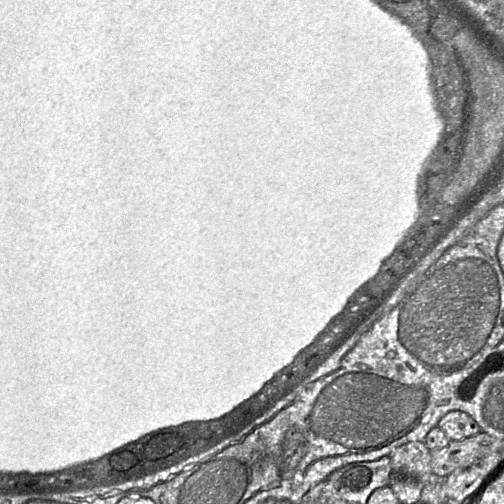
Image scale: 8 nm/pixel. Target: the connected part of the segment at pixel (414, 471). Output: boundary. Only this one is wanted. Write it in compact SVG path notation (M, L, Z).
M409 442L393 450L389 456L395 475L416 479L423 485L434 478L431 451L424 442Z

